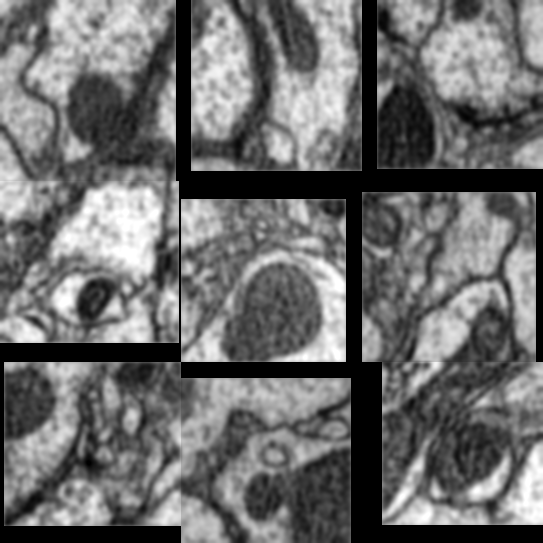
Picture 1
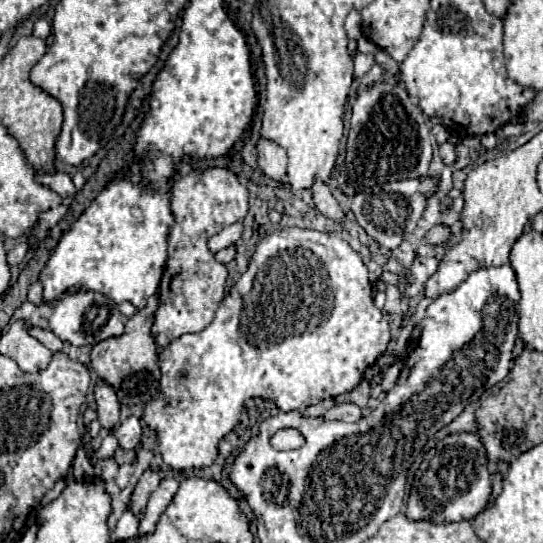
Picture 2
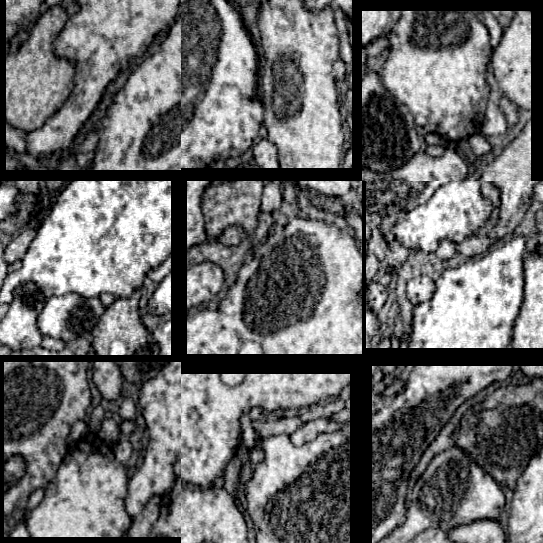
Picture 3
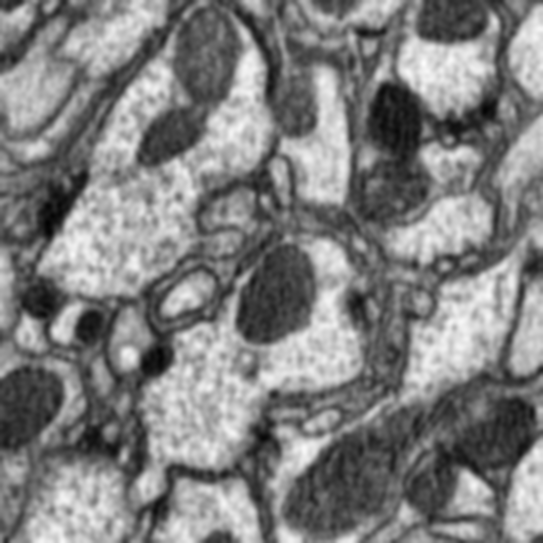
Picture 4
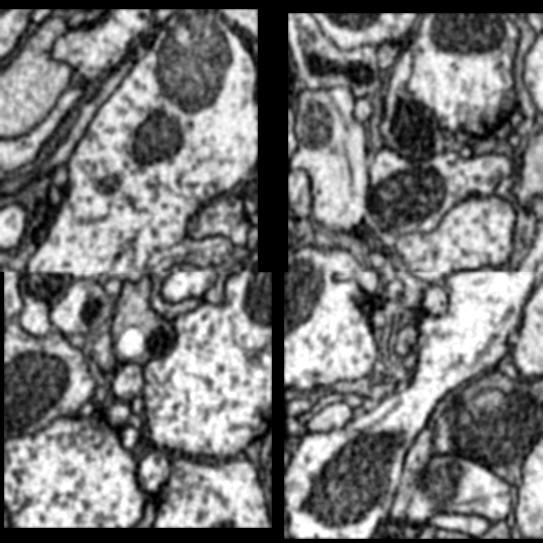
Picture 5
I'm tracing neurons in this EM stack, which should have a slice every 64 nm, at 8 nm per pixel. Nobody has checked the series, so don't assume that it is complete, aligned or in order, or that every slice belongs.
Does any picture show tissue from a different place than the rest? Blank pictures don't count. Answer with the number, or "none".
none

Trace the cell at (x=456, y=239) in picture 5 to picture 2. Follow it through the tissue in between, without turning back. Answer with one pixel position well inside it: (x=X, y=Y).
(x=437, y=236)

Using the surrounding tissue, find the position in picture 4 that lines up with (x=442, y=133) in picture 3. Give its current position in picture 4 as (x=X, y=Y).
(x=454, y=123)

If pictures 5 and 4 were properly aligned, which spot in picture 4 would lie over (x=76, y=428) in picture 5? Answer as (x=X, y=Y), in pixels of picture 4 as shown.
(x=72, y=443)

